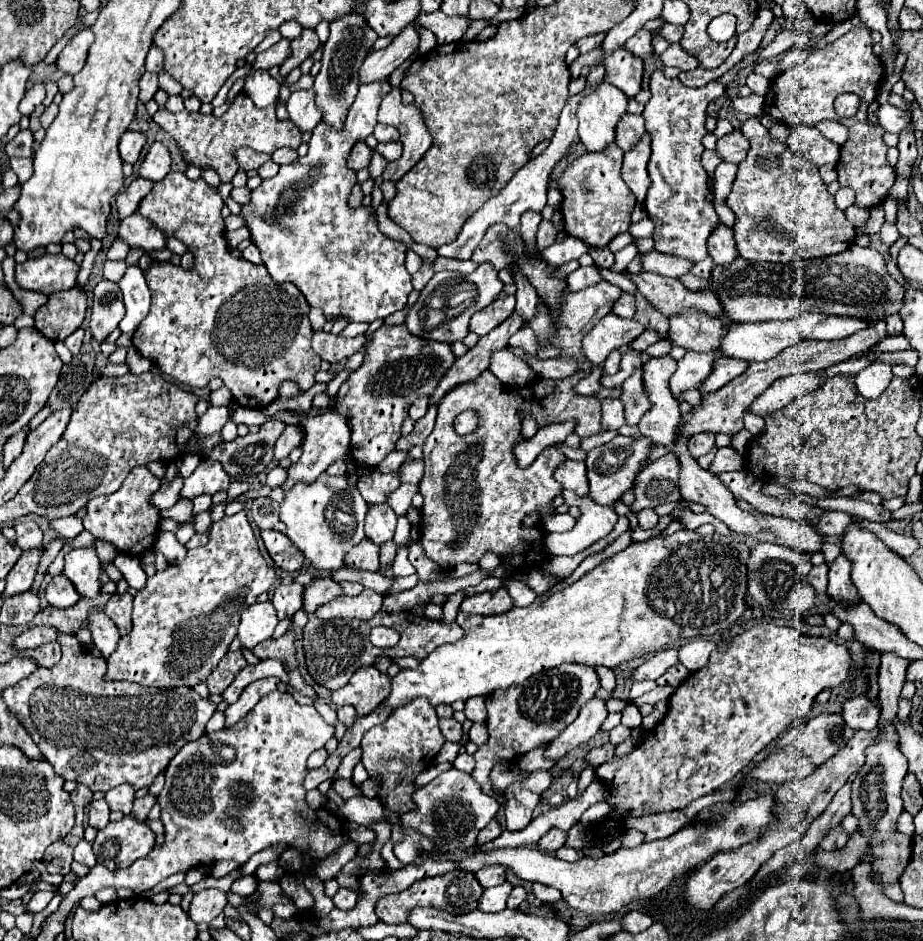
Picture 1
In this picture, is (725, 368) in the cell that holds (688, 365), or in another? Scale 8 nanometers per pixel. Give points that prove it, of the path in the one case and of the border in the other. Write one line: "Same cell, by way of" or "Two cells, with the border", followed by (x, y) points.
Two cells, with the border (697, 389), (699, 384), (703, 383), (704, 379), (712, 372), (712, 365), (715, 364), (715, 354)

